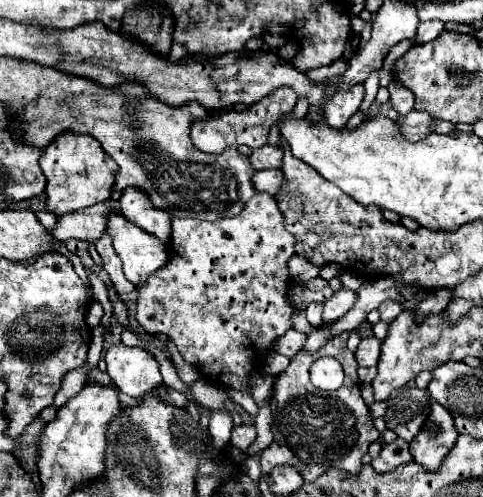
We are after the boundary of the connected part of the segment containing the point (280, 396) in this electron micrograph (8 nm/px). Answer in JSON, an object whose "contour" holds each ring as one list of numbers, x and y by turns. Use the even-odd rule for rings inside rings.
{"contour":[[348,333,338,335,328,341,322,351,316,353,300,353,294,355,288,369,280,373,274,381,274,397,272,397,272,433,274,443,262,451,260,455,260,471,266,477,276,465,292,465,294,469,302,469,306,481,316,481,328,469,346,469,350,475,358,475,362,467,362,455,368,453,368,445,374,443,380,433,376,431,370,411,360,397,358,387,358,363,354,353,346,347],[324,355,336,357,344,363,344,385,336,391,320,391,310,383,310,365]]}

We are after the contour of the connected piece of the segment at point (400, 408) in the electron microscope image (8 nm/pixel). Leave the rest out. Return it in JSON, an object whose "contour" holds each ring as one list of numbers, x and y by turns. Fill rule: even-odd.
{"contour":[[404,387,388,399,388,411,384,415,386,427,400,439,412,441,422,429,430,413,430,395,426,389]]}

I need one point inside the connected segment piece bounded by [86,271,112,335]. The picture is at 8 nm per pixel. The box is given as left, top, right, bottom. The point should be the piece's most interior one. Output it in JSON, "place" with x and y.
{"place":[100,290]}

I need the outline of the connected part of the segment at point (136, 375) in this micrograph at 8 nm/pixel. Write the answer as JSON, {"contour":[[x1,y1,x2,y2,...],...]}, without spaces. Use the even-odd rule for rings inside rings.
{"contour":[[122,343,112,345,106,353,106,365,116,387,134,399,162,385,158,361,140,347,126,347]]}

